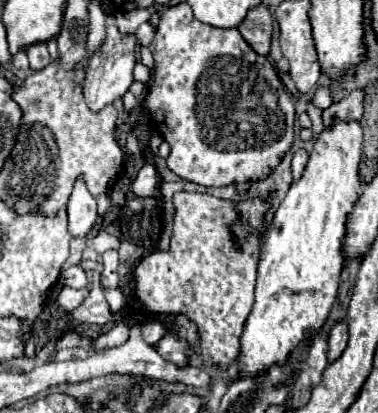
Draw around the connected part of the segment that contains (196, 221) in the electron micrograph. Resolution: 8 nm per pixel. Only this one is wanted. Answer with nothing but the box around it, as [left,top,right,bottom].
[132,192,270,370]

